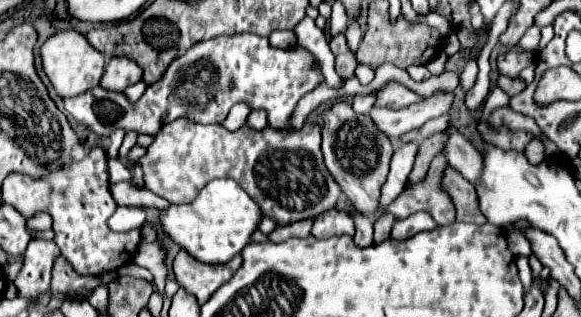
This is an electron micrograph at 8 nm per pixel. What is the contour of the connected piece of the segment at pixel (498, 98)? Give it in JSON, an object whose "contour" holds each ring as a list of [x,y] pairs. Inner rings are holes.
{"contour":[[[494,87],[492,89],[492,93],[488,95],[488,99],[486,99],[486,103],[484,103],[484,109],[482,109],[482,115],[480,115],[480,119],[478,119],[478,123],[486,123],[486,119],[490,117],[490,113],[498,107],[504,107],[504,105],[508,105],[508,101],[510,101],[510,97],[502,91],[502,89],[498,89],[498,87]]]}

